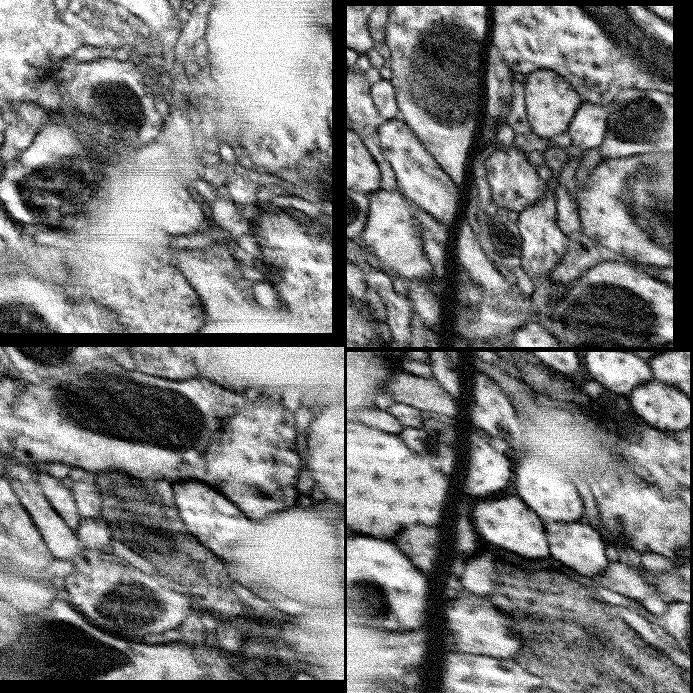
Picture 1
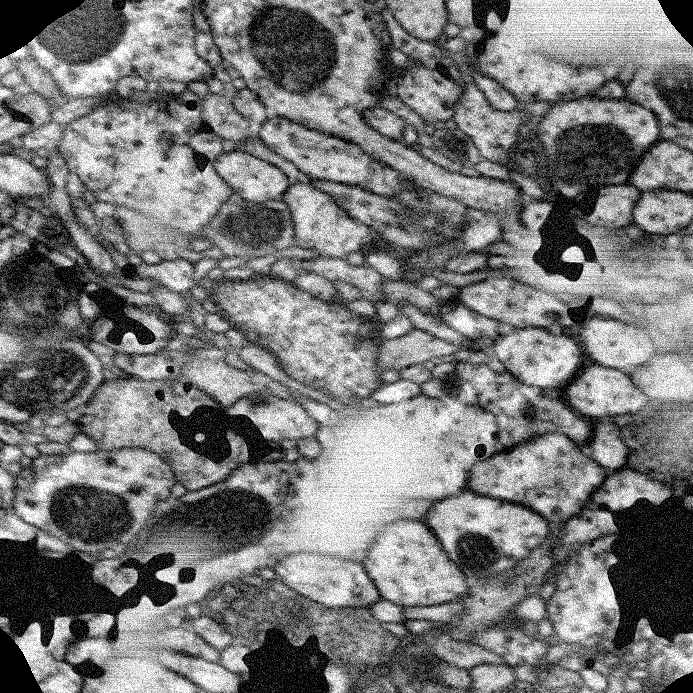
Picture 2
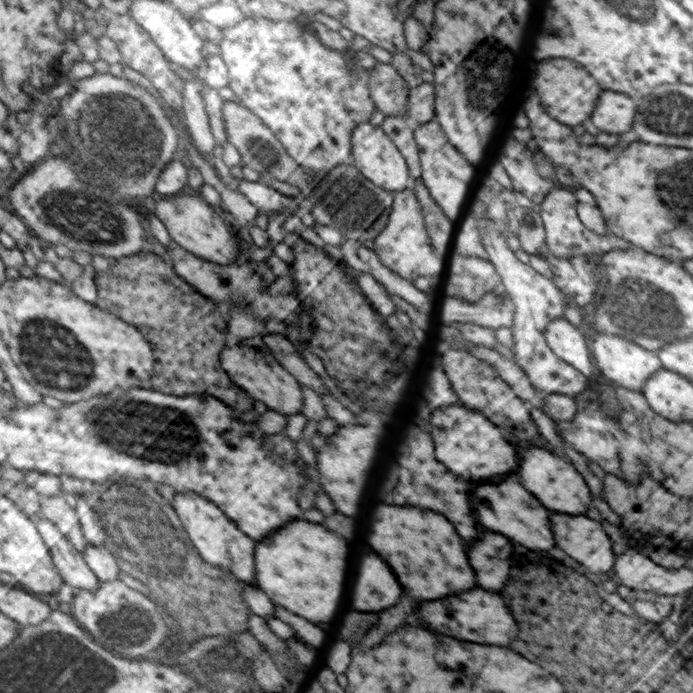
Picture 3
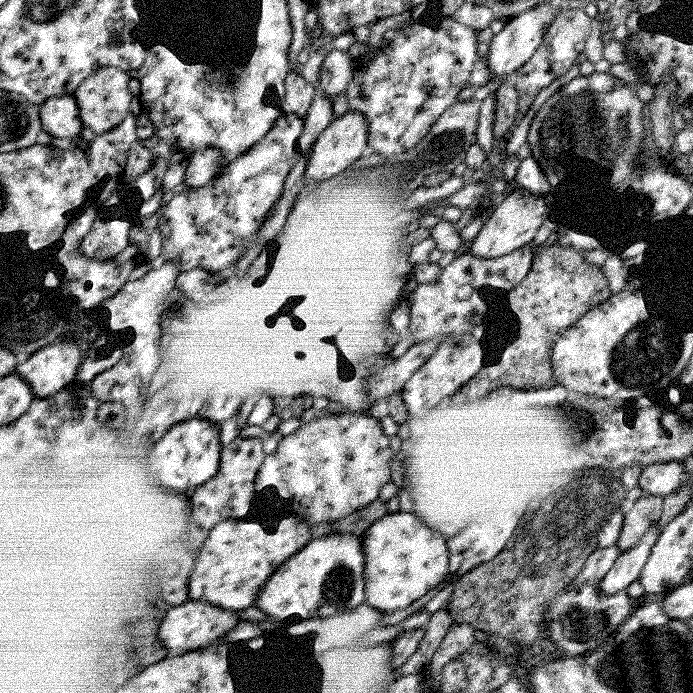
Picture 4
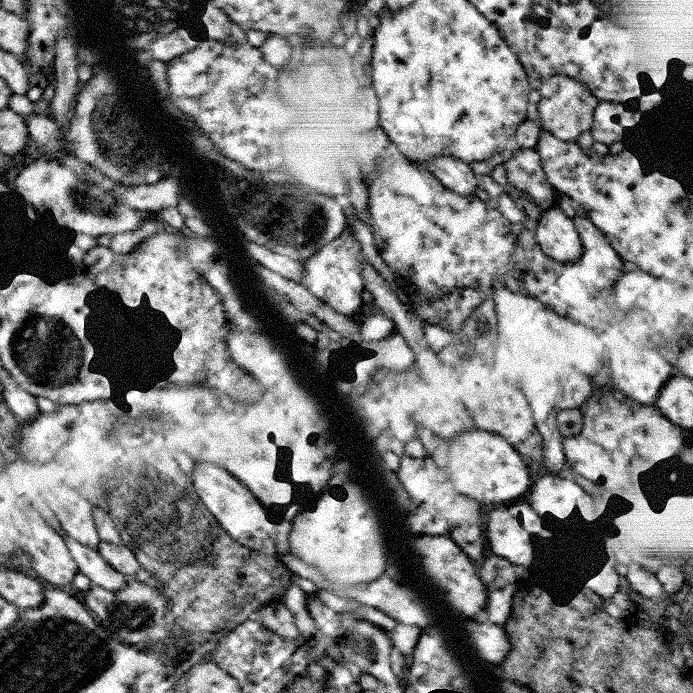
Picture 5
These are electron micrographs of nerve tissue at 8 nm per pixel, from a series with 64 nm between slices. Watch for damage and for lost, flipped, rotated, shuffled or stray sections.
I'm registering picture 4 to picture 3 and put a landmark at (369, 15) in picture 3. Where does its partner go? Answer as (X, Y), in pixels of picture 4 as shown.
(346, 6)

